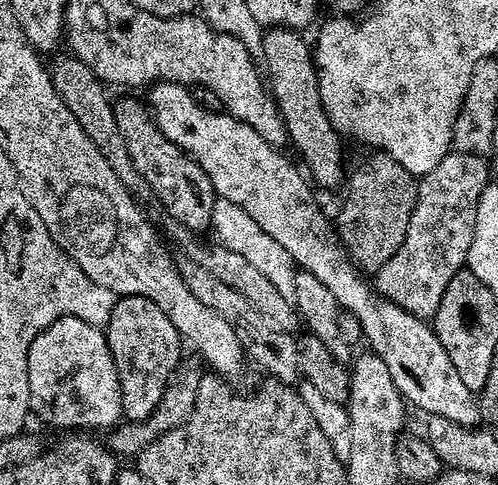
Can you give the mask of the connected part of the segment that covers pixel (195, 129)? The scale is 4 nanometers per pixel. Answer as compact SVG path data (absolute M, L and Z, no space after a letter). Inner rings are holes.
M181 83L151 84L146 91L146 102L158 129L162 129L162 133L166 133L166 137L170 137L174 145L178 145L187 155L194 157L198 165L202 165L202 169L214 185L217 196L226 201L234 201L234 205L250 213L250 217L254 217L254 221L258 221L258 225L262 225L262 229L270 233L270 237L274 237L278 245L282 245L282 249L292 258L297 268L314 273L314 277L318 277L318 281L322 281L322 285L326 285L326 289L334 293L341 309L354 313L354 317L362 321L364 339L369 343L367 346L386 363L394 385L411 406L413 403L418 410L428 415L450 417L450 421L463 427L476 427L481 422L477 396L470 389L466 389L465 382L458 375L458 369L454 369L454 361L450 361L450 353L446 353L442 341L438 341L435 330L414 313L384 298L374 290L369 280L368 283L364 280L365 272L357 267L356 260L348 254L344 244L340 242L333 220L329 216L327 219L323 209L316 204L316 199L312 196L313 188L305 172L299 166L296 168L283 155L285 152L281 148L267 143L253 127L246 125L242 120L227 113L220 114L204 109L202 105L198 105L193 92L183 87Z

